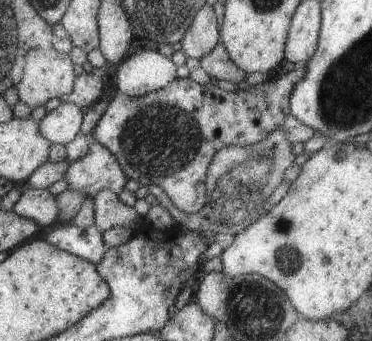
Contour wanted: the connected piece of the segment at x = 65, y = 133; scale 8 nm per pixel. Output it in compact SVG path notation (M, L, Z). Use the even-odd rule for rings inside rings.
M59 103L38 122L39 134L56 145L66 145L80 132L83 112L73 103Z

